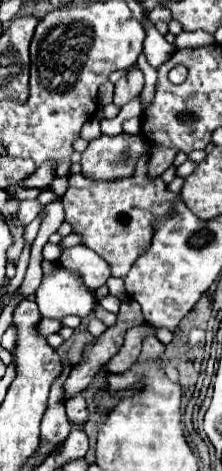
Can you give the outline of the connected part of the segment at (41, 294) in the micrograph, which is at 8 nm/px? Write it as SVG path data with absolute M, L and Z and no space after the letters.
M60 265L54 275L44 275L36 291L36 303L42 317L50 319L66 315L86 317L92 309L100 311L100 307L94 305L94 297L90 295L88 287Z

